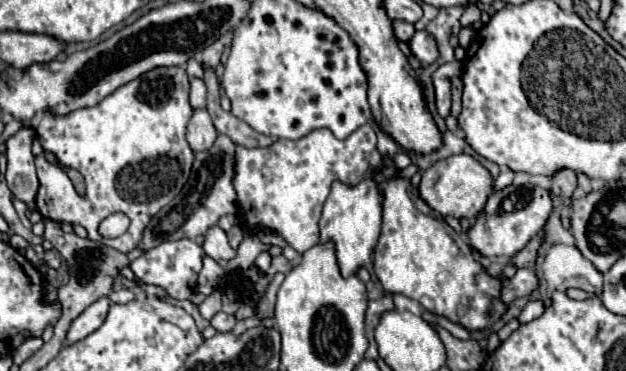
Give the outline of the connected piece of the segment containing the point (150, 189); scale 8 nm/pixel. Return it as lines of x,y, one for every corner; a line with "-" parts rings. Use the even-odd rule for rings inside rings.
162,66
124,84
114,94
106,96
98,106
82,108
82,110
70,112
68,116
54,116
50,112
36,116
32,120
32,126
36,130
36,138
42,144
42,148
54,152
62,166
76,168
86,180
86,196
82,198
74,190
72,180
66,174
62,174
58,166
54,168
54,164
48,164
42,156
38,156
36,158
38,180
40,180
40,188
36,196
38,212
50,220
80,224
88,230
90,240
102,242
120,252
132,252
138,246
138,240
142,240
142,232
146,224
150,224
150,220
178,196
178,192
182,190
182,186
190,176
194,152
188,146
184,136
186,124
192,116
188,94
190,94
190,80
186,70
182,66
172,66
172,68
-
114,212
124,212
130,218
130,228
118,238
104,238
98,232
98,226
104,218
108,218

